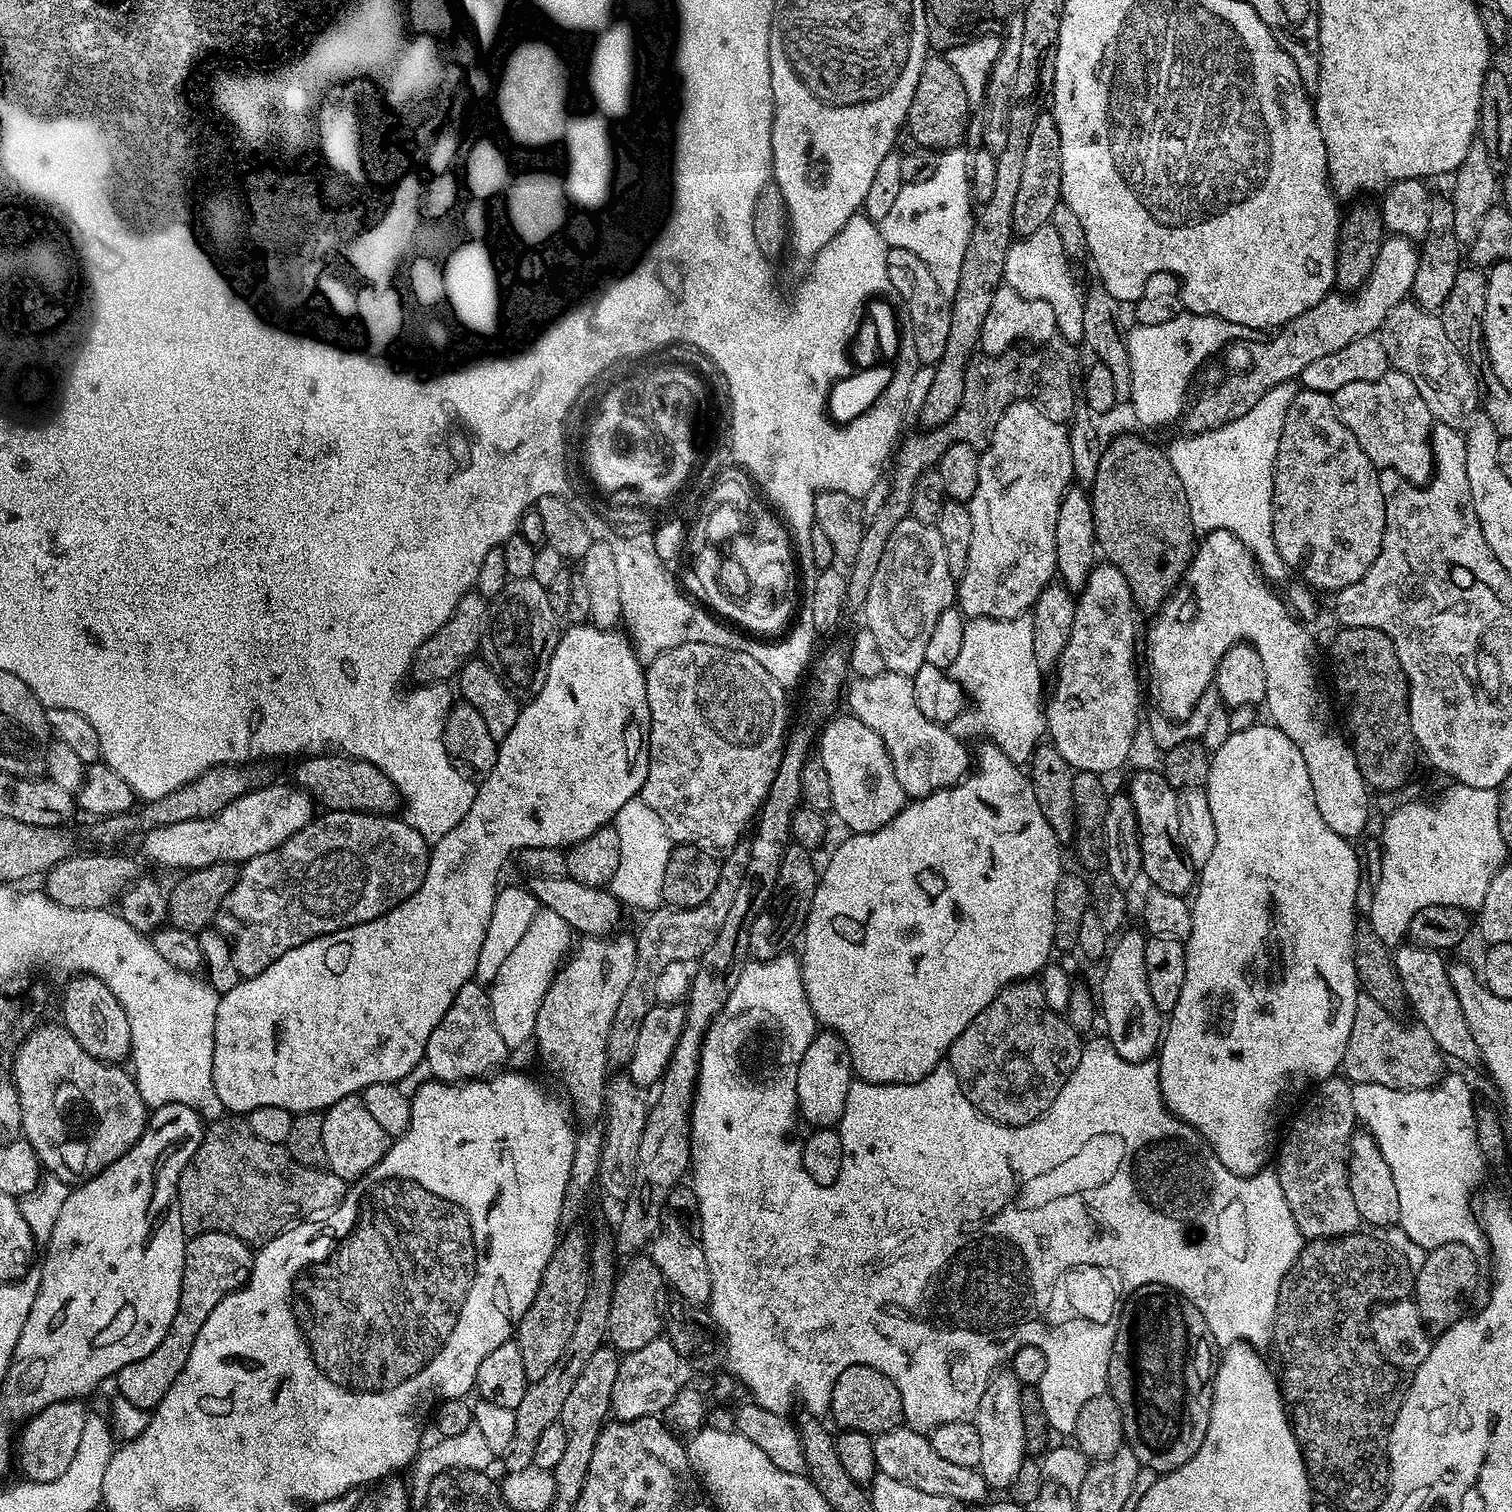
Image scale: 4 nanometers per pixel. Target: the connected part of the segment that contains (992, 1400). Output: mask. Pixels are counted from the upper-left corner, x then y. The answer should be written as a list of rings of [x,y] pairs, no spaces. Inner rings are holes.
[[[1011,1370],[997,1371],[982,1394],[982,1402],[978,1402],[978,1410],[974,1417],[978,1438],[982,1441],[982,1458],[978,1471],[984,1475],[984,1481],[992,1490],[1011,1489],[1014,1478],[1026,1459],[1026,1430],[1022,1430],[1021,1387],[1020,1379]]]

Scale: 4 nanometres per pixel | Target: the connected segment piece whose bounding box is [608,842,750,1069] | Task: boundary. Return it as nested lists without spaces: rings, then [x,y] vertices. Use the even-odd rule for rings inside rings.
[[[741,842],[723,857],[720,866],[718,886],[714,886],[714,894],[702,902],[697,908],[670,908],[661,906],[647,913],[640,933],[635,933],[636,969],[634,978],[630,978],[630,986],[626,986],[626,994],[622,994],[622,1002],[618,1002],[618,1014],[614,1014],[614,1022],[610,1026],[608,1039],[608,1063],[613,1069],[623,1069],[634,1054],[634,1045],[638,1043],[638,1029],[642,1026],[642,1018],[650,1014],[656,1004],[654,984],[656,976],[670,962],[699,961],[705,950],[718,938],[718,930],[726,922],[726,914],[730,914],[730,906],[738,895],[738,886],[742,886],[742,878],[746,878],[746,862],[750,862],[748,844]]]

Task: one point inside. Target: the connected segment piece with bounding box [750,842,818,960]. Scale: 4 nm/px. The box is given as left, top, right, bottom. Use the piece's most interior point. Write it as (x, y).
(773, 931)

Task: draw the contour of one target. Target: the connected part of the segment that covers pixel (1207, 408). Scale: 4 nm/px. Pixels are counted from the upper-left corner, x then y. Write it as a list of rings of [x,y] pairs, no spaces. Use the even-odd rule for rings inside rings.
[[[1389,235],[1380,244],[1378,258],[1374,258],[1374,270],[1358,291],[1341,294],[1333,290],[1326,298],[1322,298],[1322,302],[1318,302],[1318,306],[1310,306],[1306,314],[1298,314],[1298,318],[1285,324],[1271,337],[1269,346],[1260,356],[1260,365],[1251,374],[1228,380],[1226,386],[1212,392],[1208,401],[1203,401],[1190,418],[1192,426],[1203,428],[1225,421],[1234,422],[1256,405],[1272,387],[1300,378],[1310,363],[1342,350],[1355,339],[1379,333],[1386,314],[1390,314],[1394,306],[1409,299],[1419,257],[1417,245],[1413,241],[1404,236]]]

